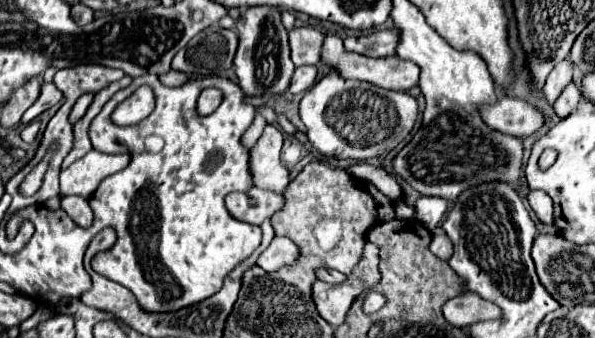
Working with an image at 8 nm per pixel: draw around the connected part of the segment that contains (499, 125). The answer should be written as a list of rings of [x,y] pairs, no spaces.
[[[500,97],[492,105],[480,105],[478,107],[482,121],[500,133],[522,137],[530,135],[536,129],[542,127],[544,117],[540,111],[536,111],[532,105],[520,99],[512,97]]]

